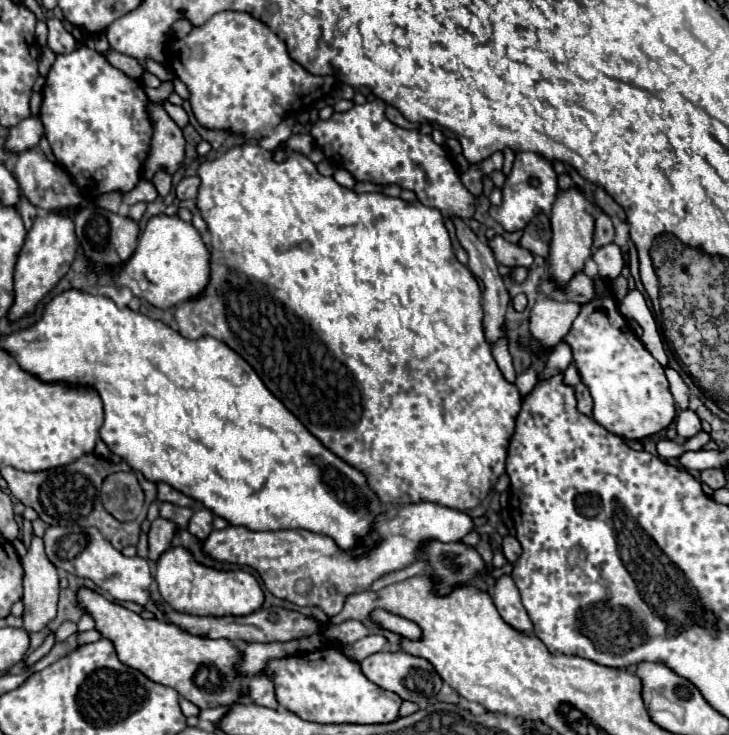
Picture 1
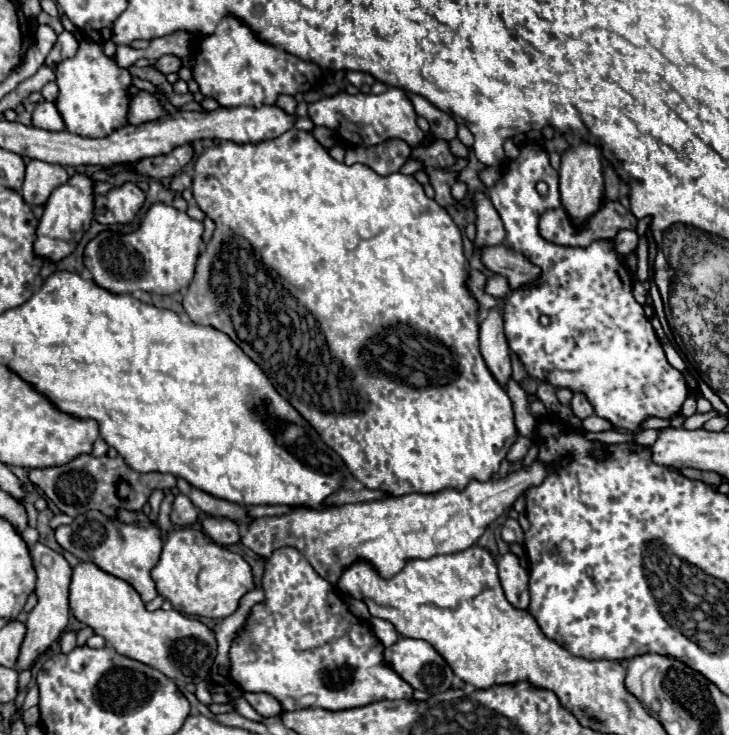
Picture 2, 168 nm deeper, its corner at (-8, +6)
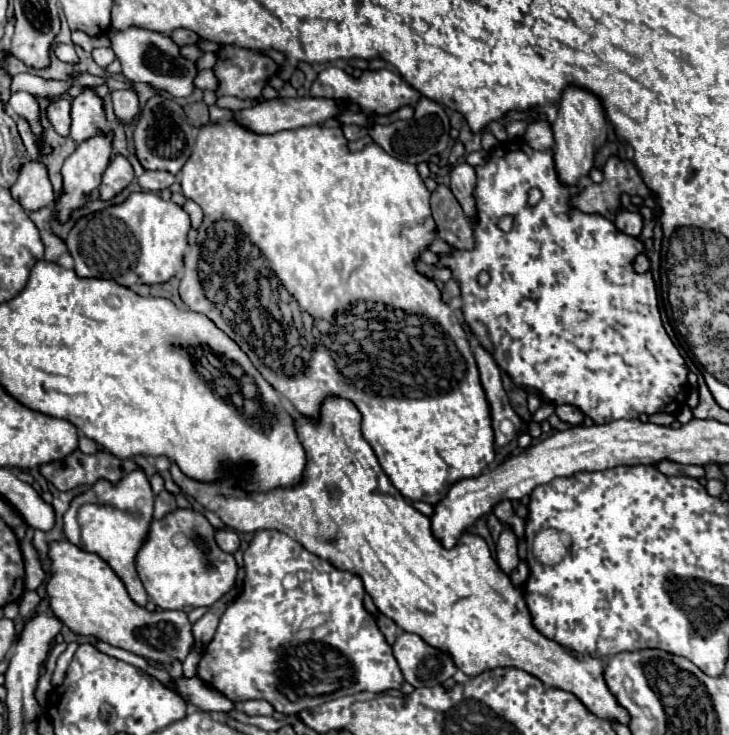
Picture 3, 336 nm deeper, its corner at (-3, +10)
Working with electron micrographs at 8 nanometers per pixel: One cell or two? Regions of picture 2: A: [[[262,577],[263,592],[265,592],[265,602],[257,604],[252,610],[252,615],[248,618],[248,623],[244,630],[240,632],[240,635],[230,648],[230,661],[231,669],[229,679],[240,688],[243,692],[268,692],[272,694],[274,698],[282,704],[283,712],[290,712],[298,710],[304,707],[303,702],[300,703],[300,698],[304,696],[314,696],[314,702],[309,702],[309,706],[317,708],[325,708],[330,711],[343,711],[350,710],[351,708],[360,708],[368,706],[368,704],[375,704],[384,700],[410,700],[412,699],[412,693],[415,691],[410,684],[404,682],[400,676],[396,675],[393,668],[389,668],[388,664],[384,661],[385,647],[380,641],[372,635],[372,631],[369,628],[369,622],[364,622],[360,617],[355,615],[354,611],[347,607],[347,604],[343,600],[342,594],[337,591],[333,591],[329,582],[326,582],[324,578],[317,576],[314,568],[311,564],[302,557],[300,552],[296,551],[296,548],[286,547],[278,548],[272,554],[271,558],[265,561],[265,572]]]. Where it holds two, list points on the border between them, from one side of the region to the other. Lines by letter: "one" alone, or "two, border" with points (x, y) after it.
A: one

